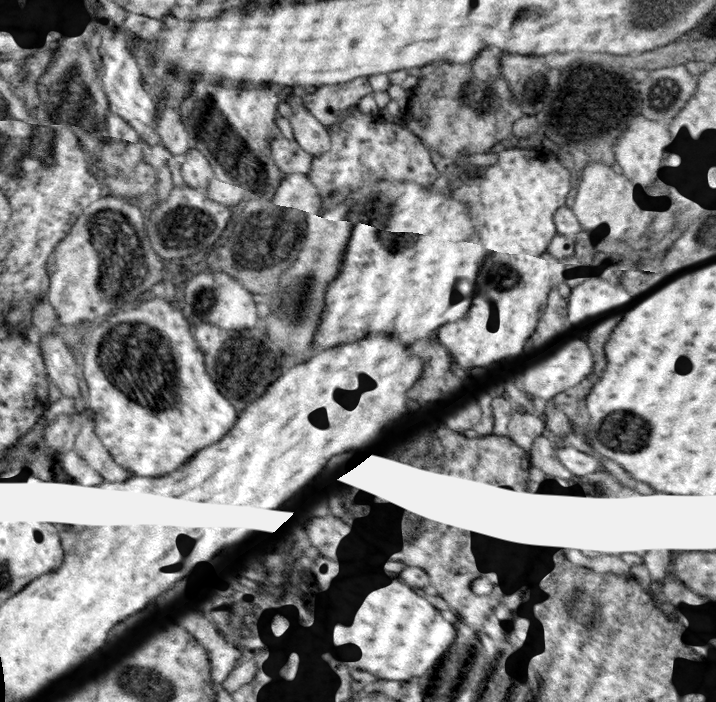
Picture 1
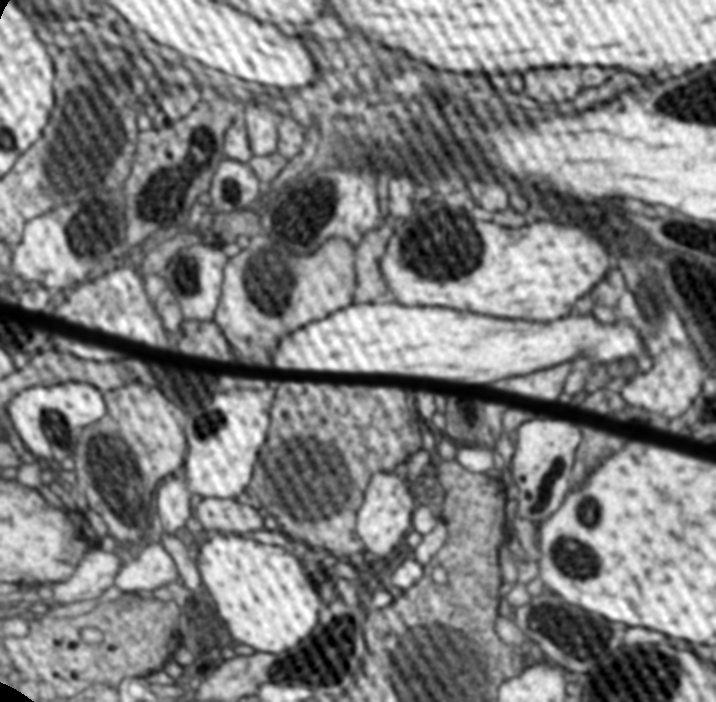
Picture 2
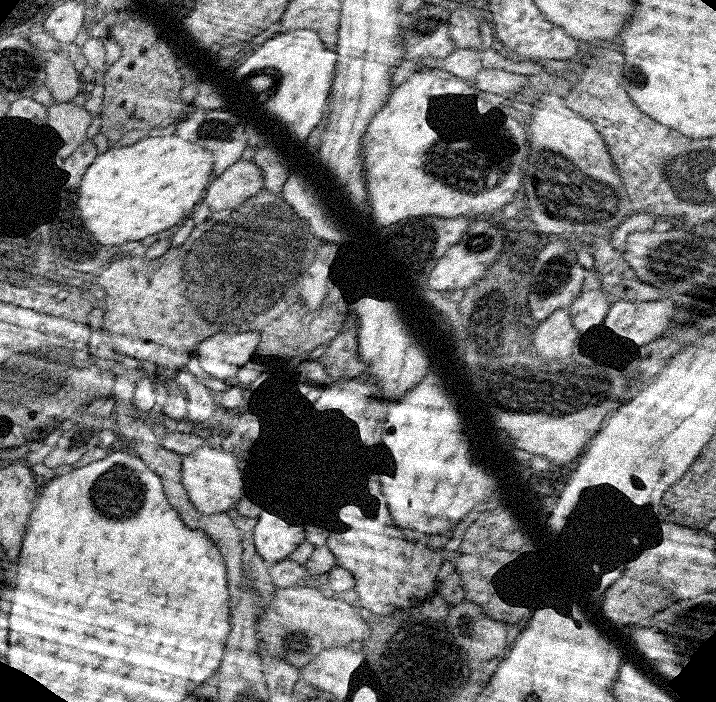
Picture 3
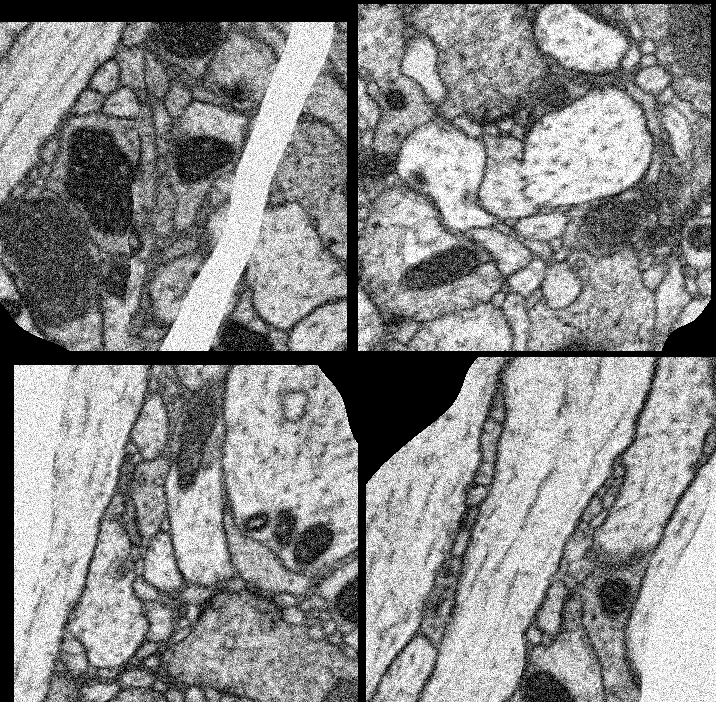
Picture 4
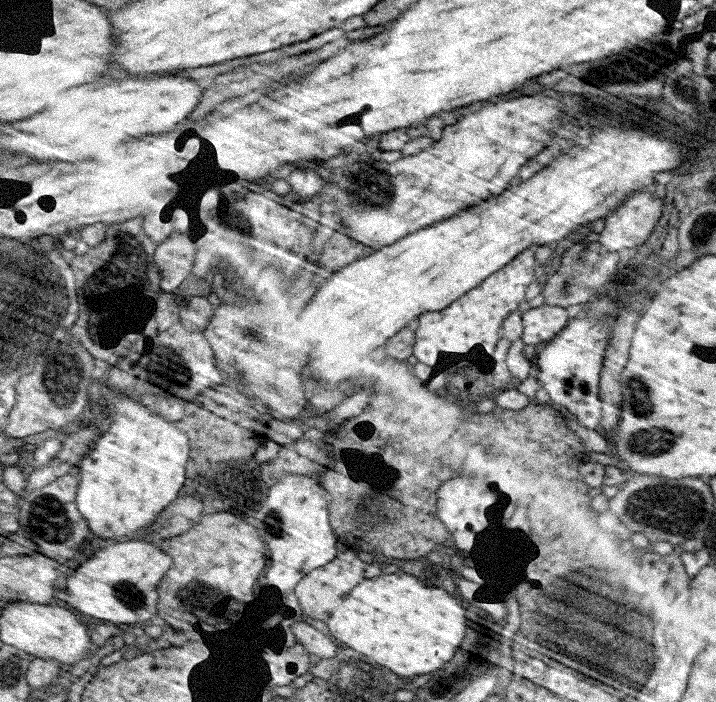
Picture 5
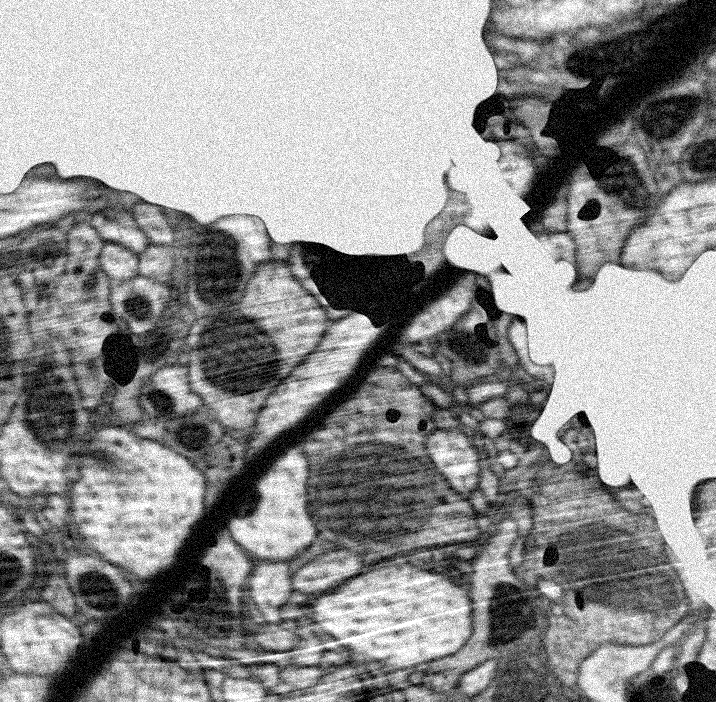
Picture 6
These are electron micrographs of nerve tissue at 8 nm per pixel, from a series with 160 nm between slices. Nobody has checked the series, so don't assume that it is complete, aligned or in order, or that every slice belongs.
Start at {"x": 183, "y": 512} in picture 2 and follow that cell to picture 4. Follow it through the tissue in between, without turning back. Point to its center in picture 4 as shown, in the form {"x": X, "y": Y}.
{"x": 511, "y": 256}

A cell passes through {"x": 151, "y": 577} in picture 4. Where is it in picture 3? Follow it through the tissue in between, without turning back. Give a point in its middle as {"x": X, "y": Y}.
{"x": 280, "y": 528}

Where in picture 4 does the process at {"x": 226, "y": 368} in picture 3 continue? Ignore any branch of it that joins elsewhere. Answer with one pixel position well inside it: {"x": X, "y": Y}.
{"x": 572, "y": 39}

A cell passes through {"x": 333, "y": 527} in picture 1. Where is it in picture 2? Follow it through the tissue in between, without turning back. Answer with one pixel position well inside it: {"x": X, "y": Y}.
{"x": 230, "y": 516}

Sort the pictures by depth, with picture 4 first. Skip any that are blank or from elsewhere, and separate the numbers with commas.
4, 5, 2, 6, 3, 1

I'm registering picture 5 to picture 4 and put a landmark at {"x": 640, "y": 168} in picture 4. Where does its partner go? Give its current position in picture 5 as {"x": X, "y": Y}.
{"x": 426, "y": 667}

